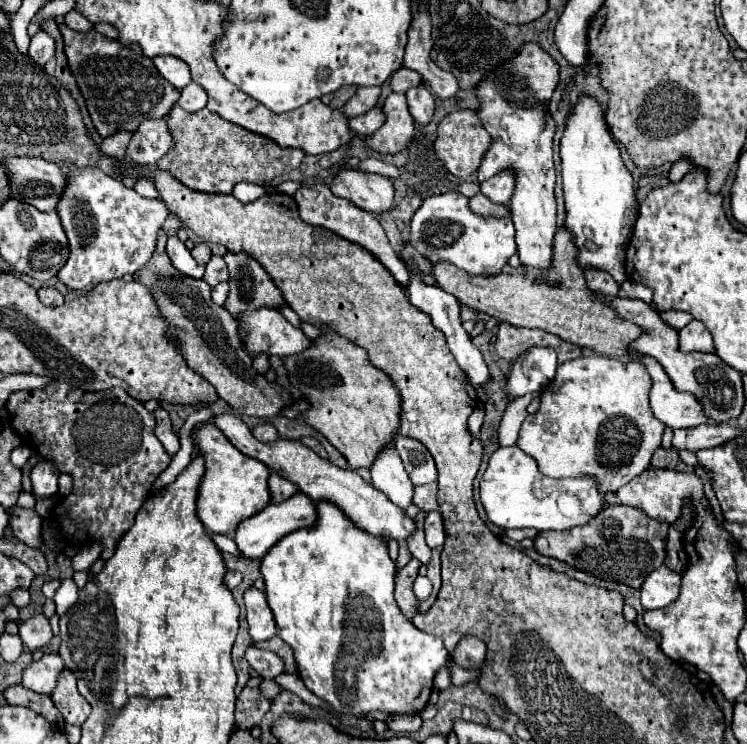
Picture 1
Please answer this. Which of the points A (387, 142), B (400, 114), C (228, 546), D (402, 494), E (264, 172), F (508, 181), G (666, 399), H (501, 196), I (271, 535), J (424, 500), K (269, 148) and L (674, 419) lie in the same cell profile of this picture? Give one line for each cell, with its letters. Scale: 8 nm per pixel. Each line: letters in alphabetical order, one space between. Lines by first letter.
A B
C
D
E K
F H
G L
I
J

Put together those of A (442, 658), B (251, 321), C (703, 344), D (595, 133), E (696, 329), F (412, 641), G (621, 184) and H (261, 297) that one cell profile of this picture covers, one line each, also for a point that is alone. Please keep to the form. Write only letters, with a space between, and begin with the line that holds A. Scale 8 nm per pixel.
A F
B
C E
D G
H

